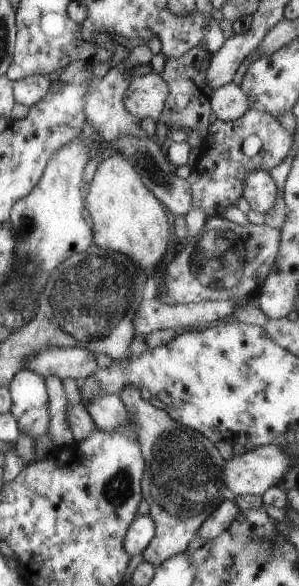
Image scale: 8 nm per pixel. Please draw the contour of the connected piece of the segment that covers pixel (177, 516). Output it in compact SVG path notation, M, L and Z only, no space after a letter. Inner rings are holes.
M136 386L122 388L118 396L125 404L129 414L129 421L136 429L137 440L145 460L144 475L141 477L141 497L149 505L149 516L155 525L153 539L141 551L143 561L155 568L164 563L170 556L184 551L189 541L196 535L206 519L217 509L222 500L232 500L234 495L225 486L224 459L218 455L212 442L193 429L180 425L165 412L152 406L142 399Z

